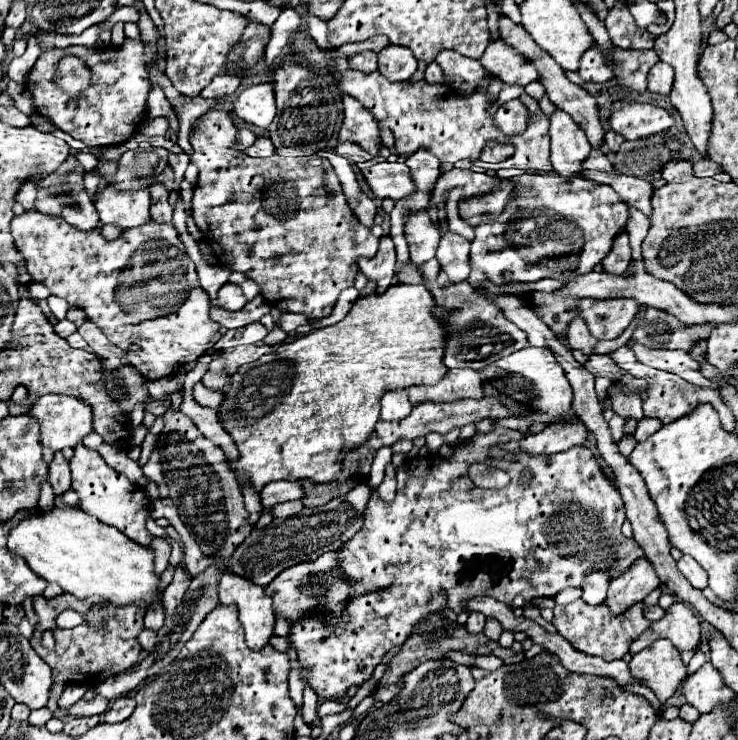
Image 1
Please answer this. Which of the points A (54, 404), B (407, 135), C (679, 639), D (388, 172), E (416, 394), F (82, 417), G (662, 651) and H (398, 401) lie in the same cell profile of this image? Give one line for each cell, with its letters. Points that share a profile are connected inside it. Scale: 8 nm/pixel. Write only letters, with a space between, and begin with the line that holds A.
A F
B
C
D
E
G
H

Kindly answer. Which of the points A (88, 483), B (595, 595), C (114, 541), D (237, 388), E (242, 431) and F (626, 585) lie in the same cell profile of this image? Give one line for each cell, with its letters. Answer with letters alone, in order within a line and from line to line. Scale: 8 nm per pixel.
A
B
C
D E
F

